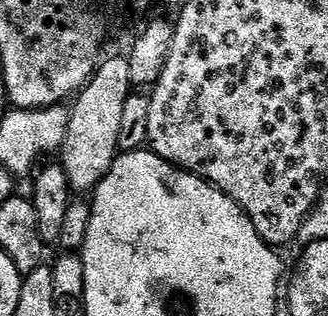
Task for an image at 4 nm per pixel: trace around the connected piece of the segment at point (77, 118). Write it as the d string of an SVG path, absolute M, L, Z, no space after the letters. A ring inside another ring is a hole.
M108 57L99 64L85 88L75 96L70 109L68 135L60 150L60 164L73 192L80 195L86 191L93 192L114 165L119 152L118 134L124 104L132 88L127 58Z

